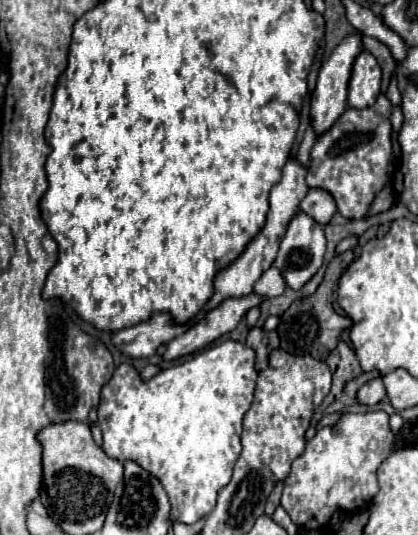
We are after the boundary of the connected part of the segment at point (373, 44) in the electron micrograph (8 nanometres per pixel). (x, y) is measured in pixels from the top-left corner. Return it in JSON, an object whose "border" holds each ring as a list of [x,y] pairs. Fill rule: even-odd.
{"border":[[[362,36],[362,44],[364,44],[364,48],[368,52],[372,52],[376,56],[376,60],[378,60],[378,64],[382,68],[382,90],[386,90],[386,86],[390,82],[390,76],[392,76],[392,70],[396,68],[396,62],[394,62],[388,46],[382,44],[380,40],[372,38],[372,36]]]}

